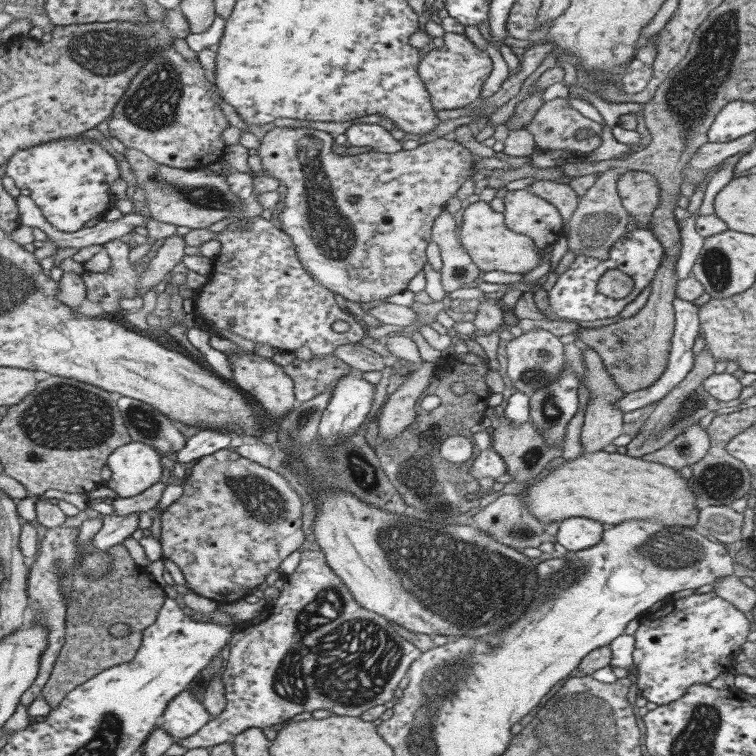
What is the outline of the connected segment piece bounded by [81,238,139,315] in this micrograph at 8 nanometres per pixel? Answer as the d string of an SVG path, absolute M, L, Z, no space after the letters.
M114 238L114 240L106 242L104 248L109 254L112 265L110 265L106 271L81 275L86 286L86 298L90 300L90 302L94 302L94 304L100 306L105 312L120 312L121 315L123 315L125 312L120 309L120 300L122 300L122 298L137 299L139 273L132 269L132 264L128 256L128 254L130 254L130 247L125 238Z

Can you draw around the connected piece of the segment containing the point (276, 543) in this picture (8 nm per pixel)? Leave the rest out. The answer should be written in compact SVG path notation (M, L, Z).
M226 448L213 452L208 456L203 456L195 461L188 470L188 476L181 483L184 487L184 494L169 508L166 508L162 516L160 516L160 526L162 527L160 528L162 531L161 548L163 558L172 560L182 571L188 590L192 590L192 592L202 597L212 599L219 605L229 605L237 602L237 600L245 599L245 597L249 596L249 591L252 588L263 587L266 576L272 570L277 570L282 560L290 556L292 552L298 551L304 544L305 536L302 531L303 503L301 502L301 496L290 486L284 476L274 472L274 467L266 468L248 458L240 456L232 448Z

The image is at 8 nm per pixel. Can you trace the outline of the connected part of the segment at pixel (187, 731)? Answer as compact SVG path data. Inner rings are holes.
M188 688L178 693L174 699L170 699L163 716L162 728L168 731L176 742L181 738L190 737L211 719L202 700L196 699Z

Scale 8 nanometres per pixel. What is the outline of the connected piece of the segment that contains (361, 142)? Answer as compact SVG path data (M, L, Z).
M353 124L346 131L351 146L370 146L375 152L398 152L402 150L402 141L396 140L379 125Z

